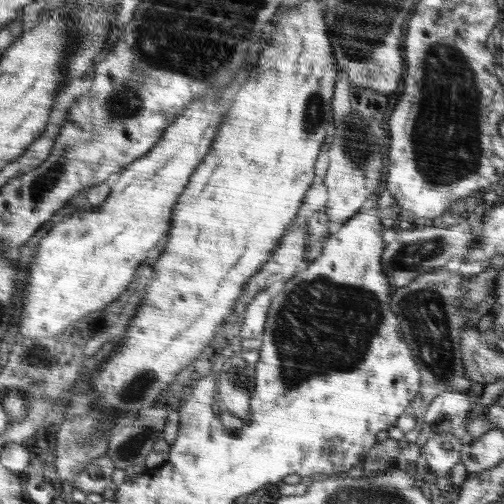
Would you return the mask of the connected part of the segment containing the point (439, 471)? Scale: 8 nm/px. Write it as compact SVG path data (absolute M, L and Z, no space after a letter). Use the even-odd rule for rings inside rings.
M442 430L440 434L430 436L427 444L420 449L420 452L423 454L422 459L426 459L426 463L428 463L428 472L434 473L438 477L451 473L454 465L460 461L460 450L462 446L452 430Z

